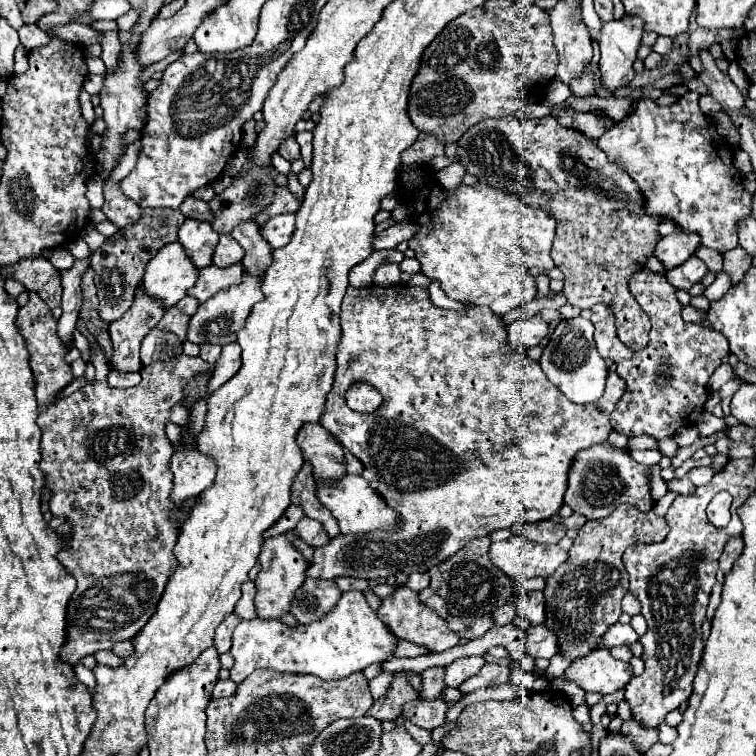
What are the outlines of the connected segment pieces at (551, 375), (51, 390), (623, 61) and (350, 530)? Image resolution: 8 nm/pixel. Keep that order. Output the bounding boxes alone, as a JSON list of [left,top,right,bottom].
[[539,316,607,404],[17,294,73,408],[601,18,643,92],[317,474,399,534]]

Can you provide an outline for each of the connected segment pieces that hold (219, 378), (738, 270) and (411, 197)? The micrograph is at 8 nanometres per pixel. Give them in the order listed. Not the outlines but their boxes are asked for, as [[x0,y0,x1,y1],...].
[[209,342,241,394],[723,246,751,286],[395,134,555,316]]

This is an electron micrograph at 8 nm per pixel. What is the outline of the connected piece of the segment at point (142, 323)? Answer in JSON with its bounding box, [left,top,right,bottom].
[109,286,165,372]

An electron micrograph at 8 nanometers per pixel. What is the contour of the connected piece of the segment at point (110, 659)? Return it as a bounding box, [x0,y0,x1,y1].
[93,650,123,666]

